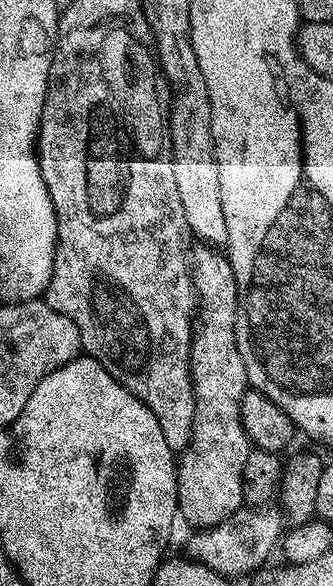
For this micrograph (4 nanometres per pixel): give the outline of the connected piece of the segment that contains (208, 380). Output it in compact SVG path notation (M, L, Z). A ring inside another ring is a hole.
M198 247L202 249L193 250L192 253L192 272L194 275L194 289L198 292L200 298L200 308L197 310L196 317L200 324L194 330L194 341L190 345L190 377L194 380L194 422L192 423L192 435L190 436L190 443L188 451L181 454L180 460L176 465L176 472L178 474L178 513L187 521L188 524L194 525L195 530L211 529L214 525L224 523L237 509L243 508L244 490L242 487L242 472L244 471L244 462L247 461L248 455L252 448L250 441L246 438L244 427L240 423L240 399L244 399L248 388L246 379L246 372L244 371L244 359L240 359L240 351L236 343L235 325L238 324L238 284L234 278L234 272L230 266L229 258L224 255L217 257L215 250L210 247Z

